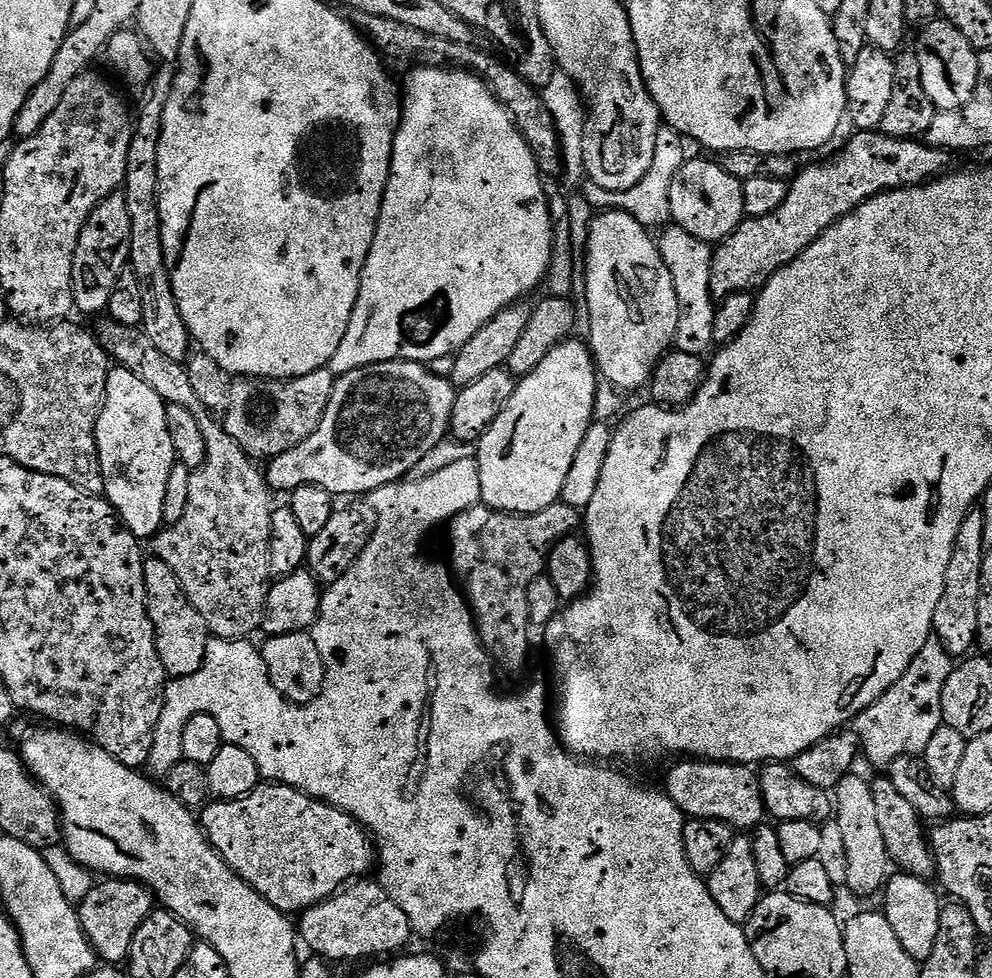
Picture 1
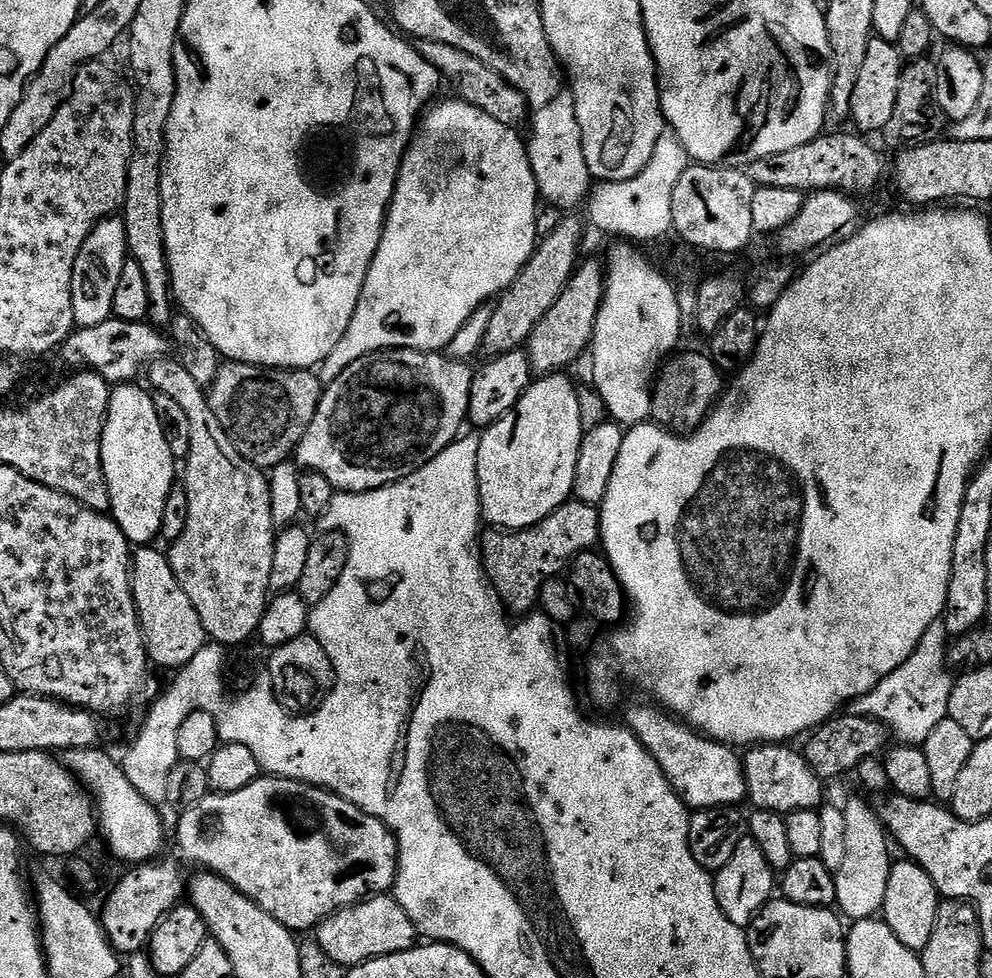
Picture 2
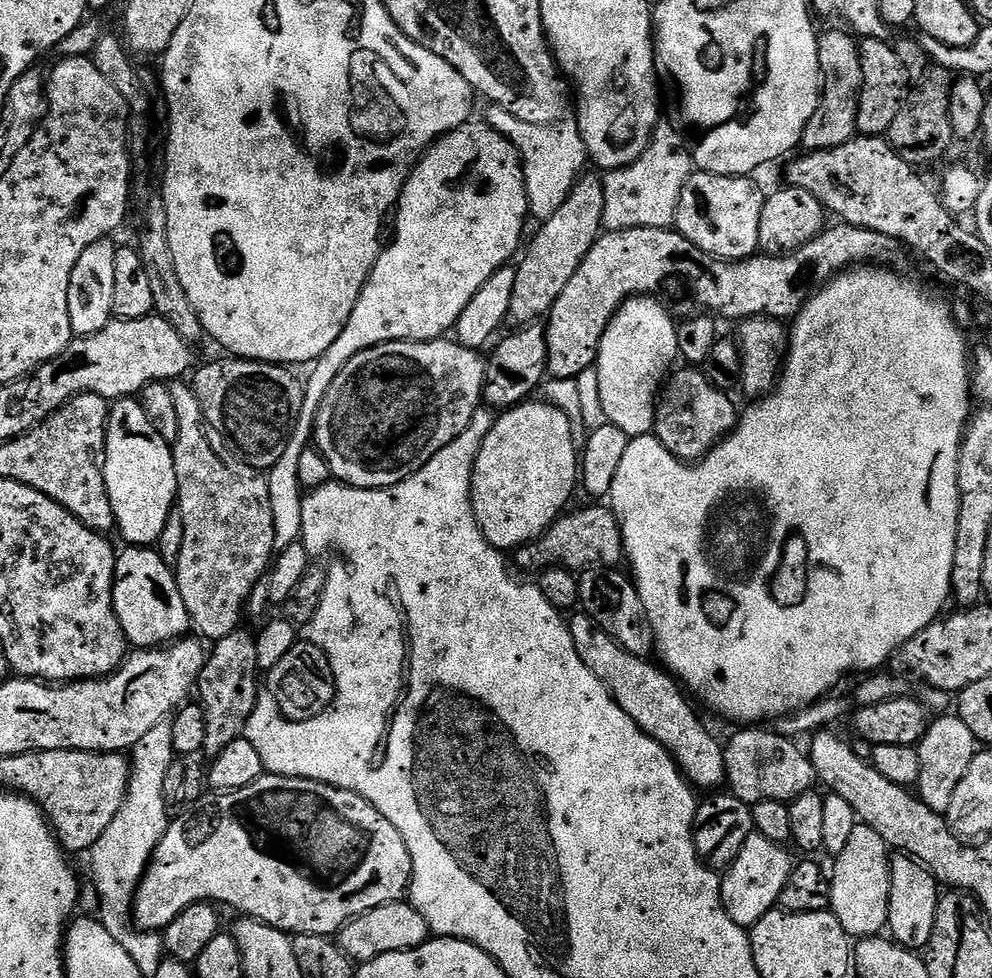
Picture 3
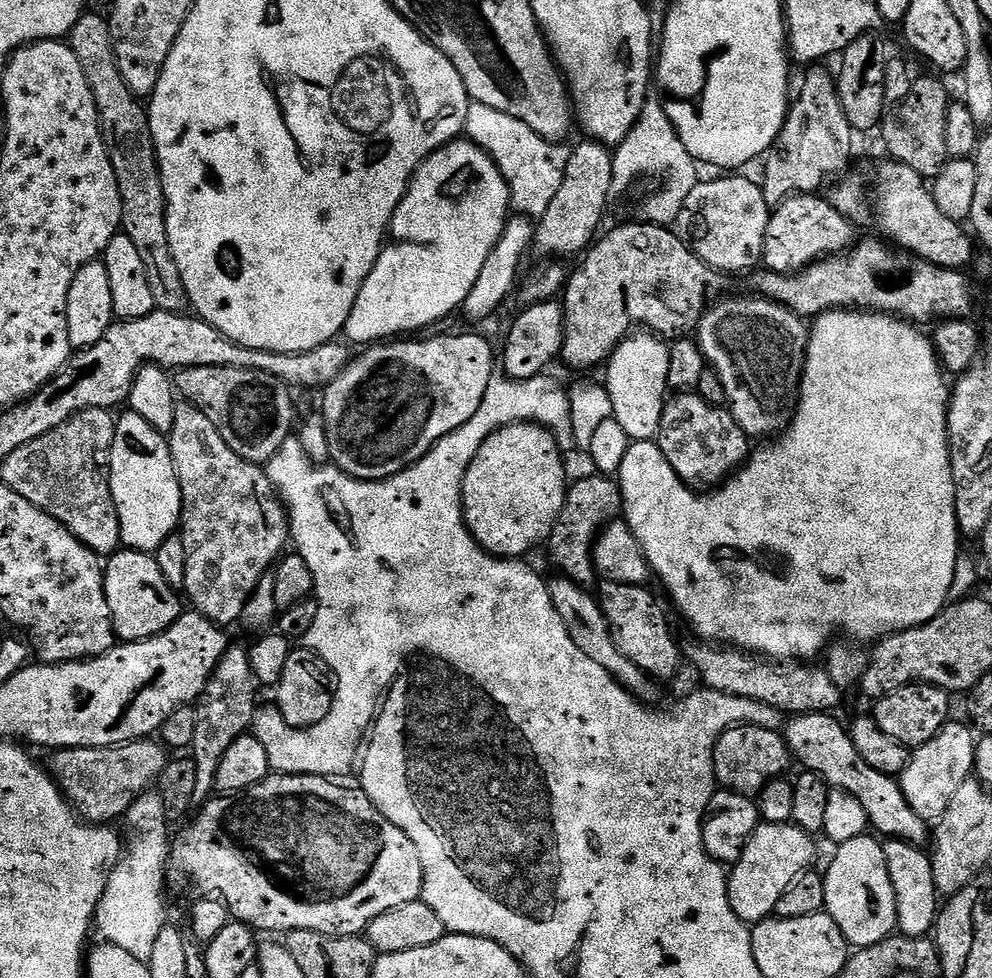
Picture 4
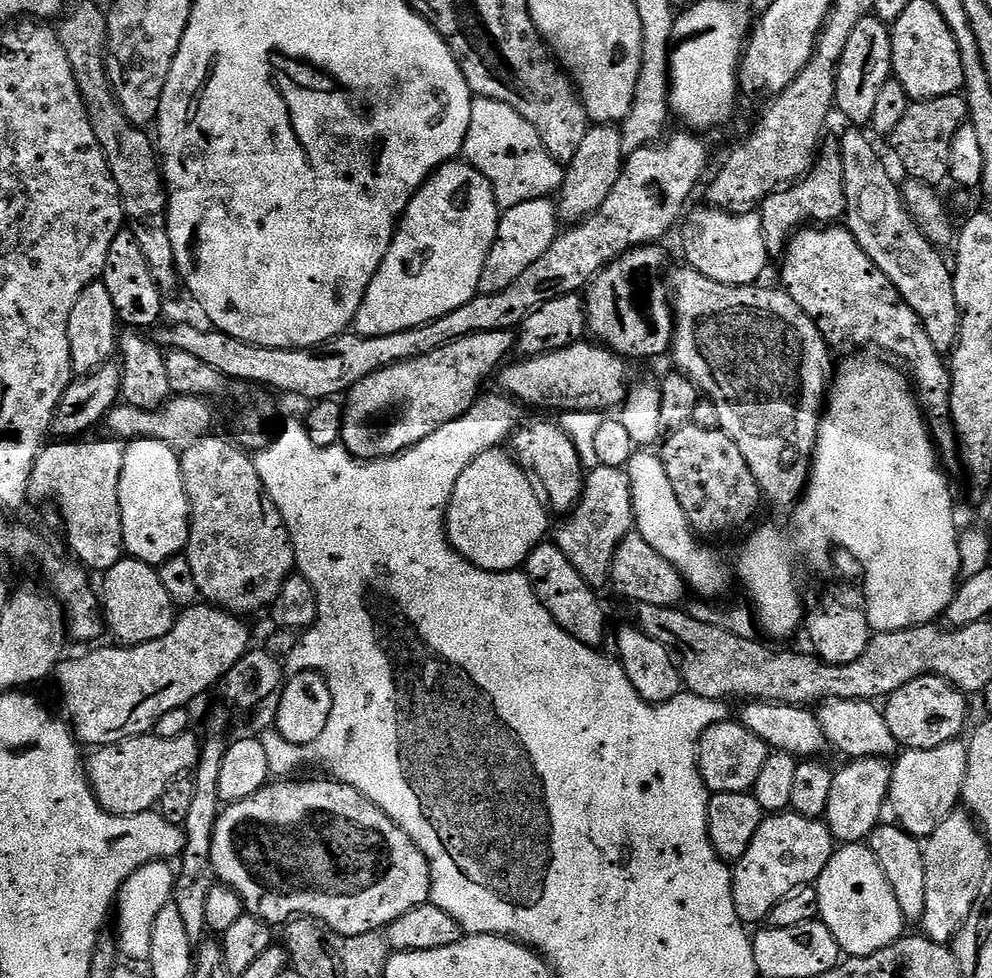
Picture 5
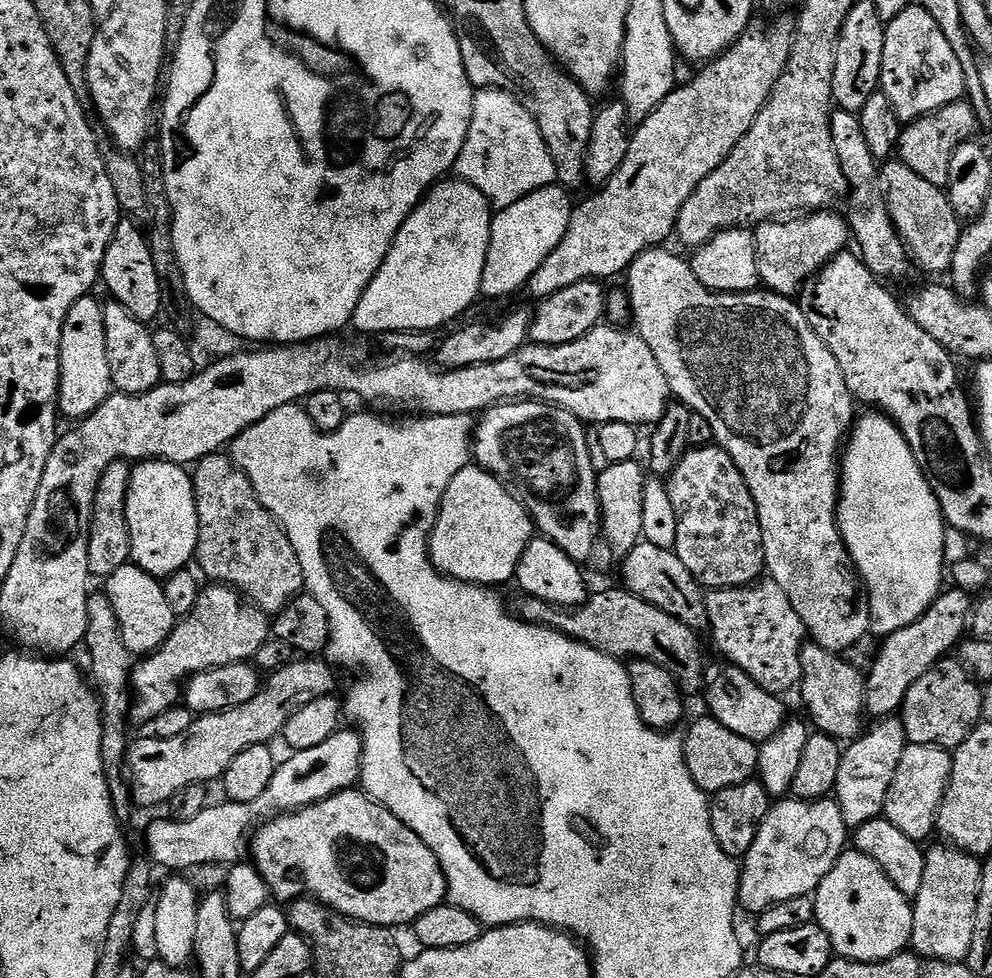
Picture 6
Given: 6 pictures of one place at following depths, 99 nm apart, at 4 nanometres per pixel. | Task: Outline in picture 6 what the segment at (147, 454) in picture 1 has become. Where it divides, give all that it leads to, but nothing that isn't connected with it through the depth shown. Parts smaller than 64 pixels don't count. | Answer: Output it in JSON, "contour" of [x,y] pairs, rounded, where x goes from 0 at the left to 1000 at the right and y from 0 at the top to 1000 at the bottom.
{"contour":[[[143,470],[134,478],[129,508],[127,509],[127,534],[131,538],[132,576],[138,577],[155,590],[168,591],[195,576],[200,558],[200,521],[198,503],[189,478],[173,474],[169,470]]]}

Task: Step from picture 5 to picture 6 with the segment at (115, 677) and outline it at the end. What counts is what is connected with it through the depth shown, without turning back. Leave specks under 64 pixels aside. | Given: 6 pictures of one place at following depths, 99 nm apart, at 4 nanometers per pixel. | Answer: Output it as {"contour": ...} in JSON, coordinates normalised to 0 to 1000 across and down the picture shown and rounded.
{"contour":[[[210,600],[203,604],[195,626],[178,637],[168,656],[134,682],[131,700],[135,713],[131,724],[134,733],[152,738],[168,724],[178,723],[183,712],[183,700],[191,693],[214,683],[253,676],[259,665],[272,652],[271,627],[265,626],[236,601]]]}

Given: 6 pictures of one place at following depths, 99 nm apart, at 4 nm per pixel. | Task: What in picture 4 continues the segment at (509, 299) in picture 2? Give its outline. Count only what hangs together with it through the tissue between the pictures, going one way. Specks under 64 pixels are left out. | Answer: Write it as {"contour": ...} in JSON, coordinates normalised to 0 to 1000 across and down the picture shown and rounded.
{"contour":[[[589,145],[574,154],[571,166],[571,178],[558,207],[550,211],[550,219],[543,222],[538,242],[539,257],[544,257],[548,264],[572,267],[572,262],[584,263],[593,257],[606,236],[605,228],[609,225],[609,216],[613,213],[613,203],[619,200],[617,194],[617,155],[608,147]]]}

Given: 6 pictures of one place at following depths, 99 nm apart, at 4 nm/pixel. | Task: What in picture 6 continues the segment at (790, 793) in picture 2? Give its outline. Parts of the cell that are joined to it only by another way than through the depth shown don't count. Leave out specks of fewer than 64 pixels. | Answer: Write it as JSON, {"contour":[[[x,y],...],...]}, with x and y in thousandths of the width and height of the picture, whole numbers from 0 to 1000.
{"contour":[[[710,730],[707,736],[702,736],[694,744],[694,749],[689,749],[690,774],[692,783],[696,787],[696,796],[708,809],[715,812],[721,812],[728,808],[736,808],[736,804],[748,804],[748,800],[759,797],[762,793],[762,784],[764,783],[764,771],[766,766],[763,758],[756,755],[748,755],[748,751],[740,751],[740,746],[732,746],[728,738],[719,736],[717,731]]]}

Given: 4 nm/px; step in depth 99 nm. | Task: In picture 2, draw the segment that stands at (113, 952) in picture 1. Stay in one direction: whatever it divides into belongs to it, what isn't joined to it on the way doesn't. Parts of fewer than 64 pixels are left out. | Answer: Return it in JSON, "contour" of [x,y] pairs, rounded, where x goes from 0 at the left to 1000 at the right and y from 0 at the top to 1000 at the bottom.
{"contour":[[[169,879],[166,883],[162,881],[150,881],[140,885],[133,885],[128,889],[129,893],[118,902],[113,908],[113,913],[105,920],[105,929],[100,929],[99,940],[107,959],[112,963],[113,969],[119,975],[126,979],[135,978],[144,974],[149,967],[149,961],[153,957],[154,951],[159,947],[161,940],[166,937],[173,928],[182,923],[183,917],[188,912],[188,895],[176,883]]]}

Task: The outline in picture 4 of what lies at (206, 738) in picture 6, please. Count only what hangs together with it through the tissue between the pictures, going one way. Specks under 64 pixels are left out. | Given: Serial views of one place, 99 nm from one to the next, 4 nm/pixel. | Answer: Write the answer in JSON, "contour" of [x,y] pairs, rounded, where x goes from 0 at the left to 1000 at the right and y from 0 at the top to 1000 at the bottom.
{"contour":[[[153,755],[133,757],[130,761],[116,761],[114,765],[63,765],[59,766],[59,768],[57,768],[53,773],[56,774],[53,775],[52,781],[50,780],[50,788],[53,798],[56,800],[56,803],[58,803],[61,810],[65,811],[66,818],[68,818],[69,821],[77,827],[82,838],[98,845],[112,844],[114,840],[117,840],[113,838],[119,837],[120,834],[121,837],[128,835],[129,829],[131,828],[131,824],[134,822],[134,820],[139,817],[140,814],[143,814],[146,810],[150,809],[150,807],[152,807],[154,803],[160,799],[161,792],[165,790],[165,784],[168,783],[171,776],[170,770],[167,768],[164,760],[158,759]]]}

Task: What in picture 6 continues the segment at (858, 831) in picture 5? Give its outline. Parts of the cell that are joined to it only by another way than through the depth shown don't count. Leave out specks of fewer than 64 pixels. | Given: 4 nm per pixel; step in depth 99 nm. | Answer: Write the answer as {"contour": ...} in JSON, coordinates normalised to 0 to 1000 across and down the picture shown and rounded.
{"contour":[[[891,734],[880,740],[883,741],[880,744],[878,741],[850,766],[849,783],[845,786],[841,817],[849,828],[849,836],[859,849],[868,847],[890,831],[893,812],[901,800],[905,779],[909,779],[909,771],[916,762],[910,735]]]}

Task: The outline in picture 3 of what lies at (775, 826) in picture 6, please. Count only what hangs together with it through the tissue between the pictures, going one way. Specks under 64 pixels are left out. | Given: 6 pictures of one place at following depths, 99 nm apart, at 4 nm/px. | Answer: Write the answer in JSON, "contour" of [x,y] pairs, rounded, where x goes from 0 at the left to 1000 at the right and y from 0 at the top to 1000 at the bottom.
{"contour":[[[759,849],[756,857],[748,864],[744,877],[729,893],[726,901],[726,913],[732,935],[744,943],[752,951],[758,950],[768,938],[779,931],[786,923],[788,906],[792,906],[792,898],[796,898],[800,887],[800,878],[795,868],[784,861],[778,861],[766,851]]]}

